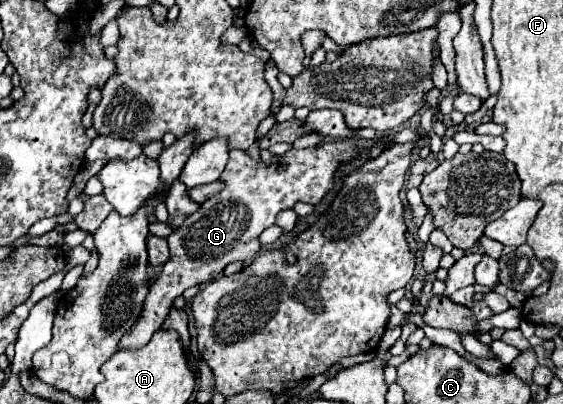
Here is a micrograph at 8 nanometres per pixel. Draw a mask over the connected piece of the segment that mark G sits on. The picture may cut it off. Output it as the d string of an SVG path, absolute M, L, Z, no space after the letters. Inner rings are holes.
M330 139L312 149L290 149L284 155L274 155L274 159L266 163L250 159L244 151L230 151L228 165L220 175L226 183L224 191L204 201L202 207L168 237L170 259L164 263L158 279L150 285L142 315L138 317L138 323L122 335L118 351L132 351L146 345L154 331L162 327L172 301L188 287L212 281L232 261L252 259L260 251L258 235L274 225L276 213L282 209L292 209L296 201L316 205L330 191L334 171L340 161L354 159L356 153L356 145L348 139ZM280 161L288 165L286 171L278 171ZM188 249L192 249L192 255Z

